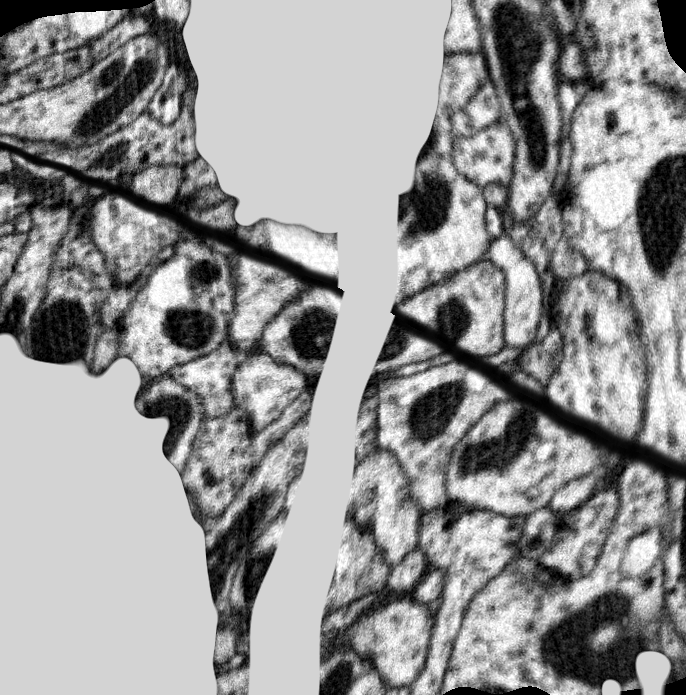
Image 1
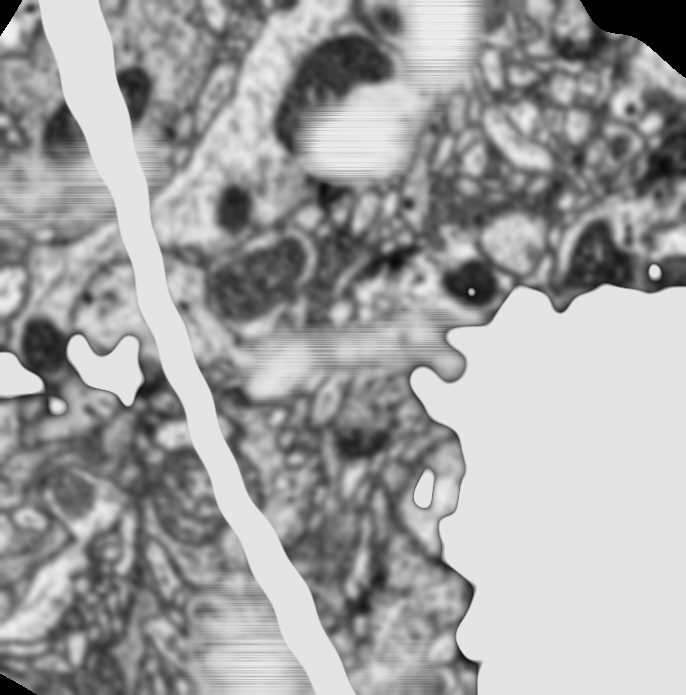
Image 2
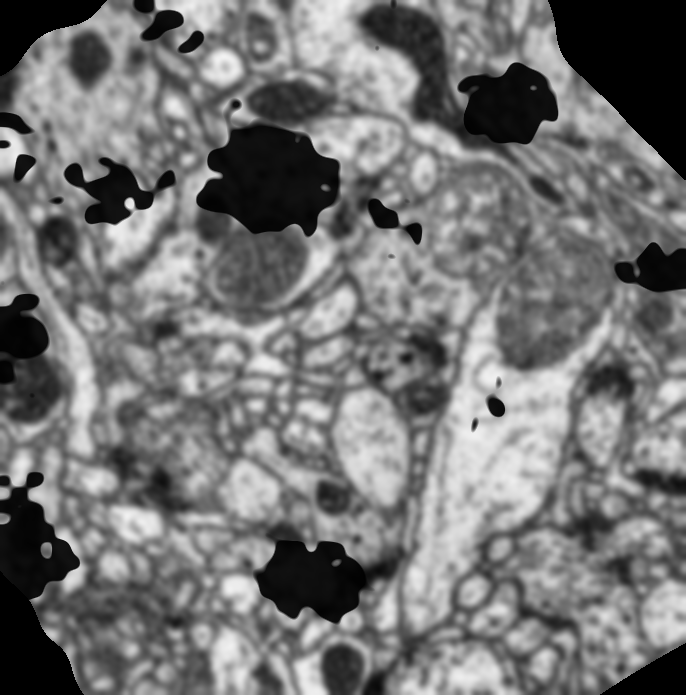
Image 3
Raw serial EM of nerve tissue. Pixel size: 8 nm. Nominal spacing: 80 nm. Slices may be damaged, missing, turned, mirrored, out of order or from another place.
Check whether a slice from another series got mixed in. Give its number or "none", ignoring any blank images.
1

